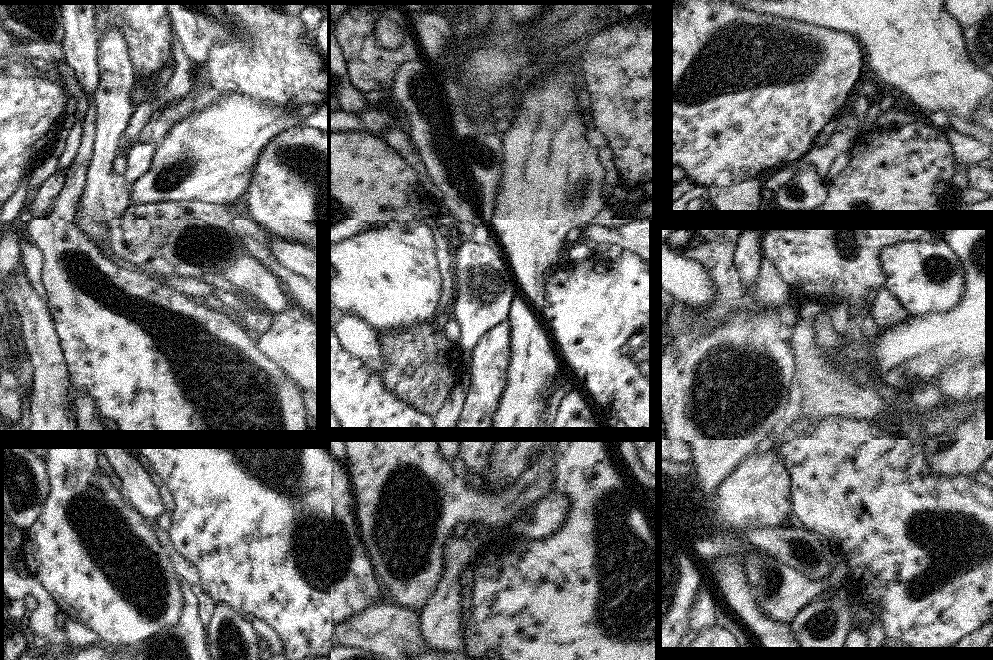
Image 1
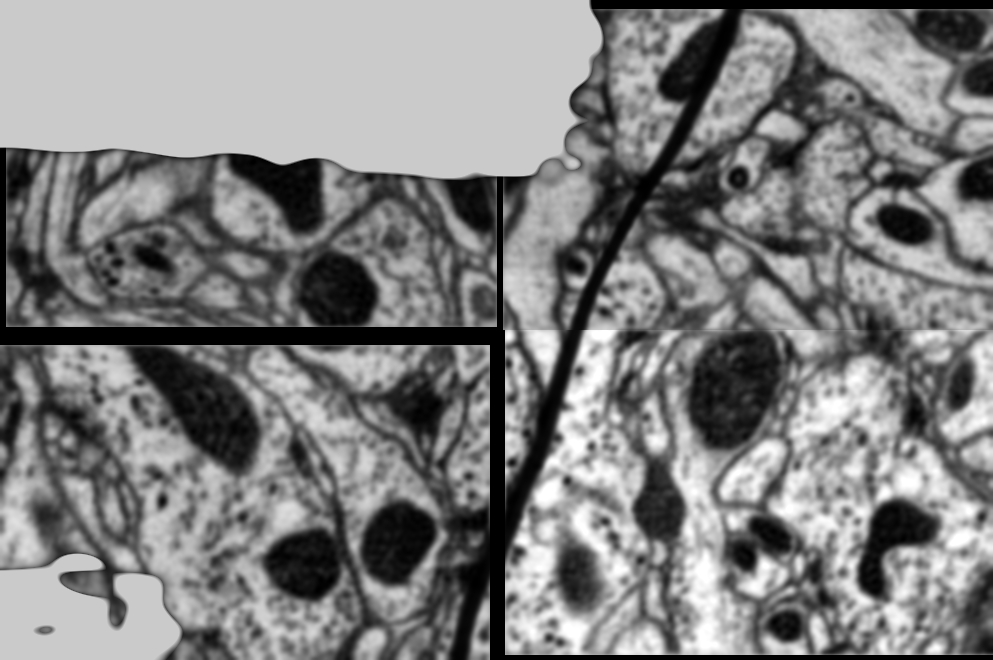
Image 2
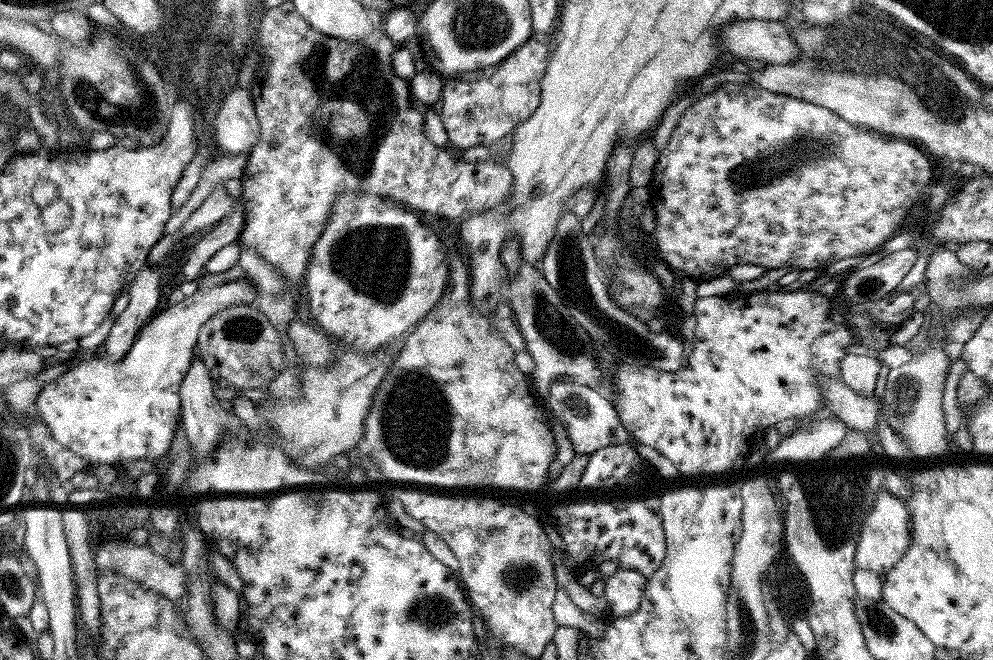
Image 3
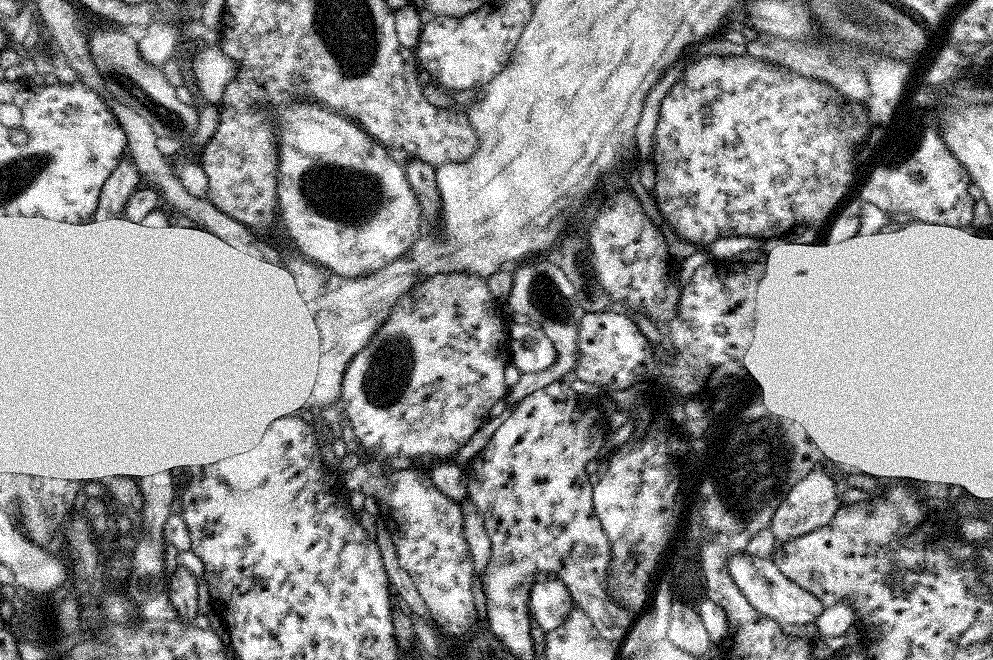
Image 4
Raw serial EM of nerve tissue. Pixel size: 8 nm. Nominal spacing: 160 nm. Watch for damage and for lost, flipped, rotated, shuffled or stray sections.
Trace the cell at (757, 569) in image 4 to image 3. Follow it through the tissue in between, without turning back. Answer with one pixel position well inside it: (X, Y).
(897, 642)

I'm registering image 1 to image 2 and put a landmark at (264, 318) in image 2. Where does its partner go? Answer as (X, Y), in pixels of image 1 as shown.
(271, 300)

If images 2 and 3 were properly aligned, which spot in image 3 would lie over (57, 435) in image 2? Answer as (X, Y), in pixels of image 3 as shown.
(157, 522)

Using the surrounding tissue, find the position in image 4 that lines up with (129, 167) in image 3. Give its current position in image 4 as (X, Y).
(91, 100)

